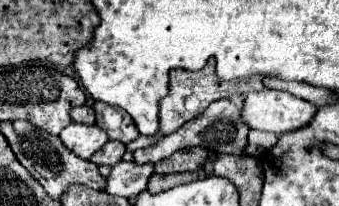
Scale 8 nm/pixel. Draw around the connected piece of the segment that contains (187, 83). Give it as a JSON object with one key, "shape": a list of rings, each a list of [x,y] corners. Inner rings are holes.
{"shape":[[[210,59],[208,65],[204,69],[200,69],[200,71],[172,69],[170,71],[170,81],[168,81],[168,95],[160,99],[160,135],[158,137],[144,137],[144,135],[140,135],[136,141],[128,143],[126,149],[130,153],[134,153],[136,149],[142,149],[142,147],[152,145],[162,135],[174,133],[186,121],[198,117],[212,101],[224,99],[224,97],[234,95],[234,93],[248,93],[248,91],[262,91],[262,89],[264,89],[262,77],[256,77],[256,75],[254,77],[248,77],[248,79],[242,79],[242,81],[222,81],[222,79],[218,79],[218,75],[216,75],[216,61],[214,59]]]}

